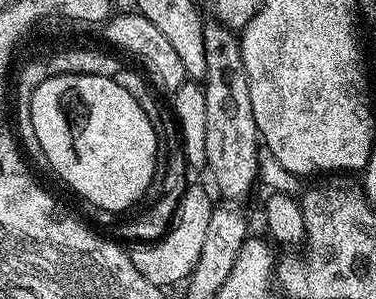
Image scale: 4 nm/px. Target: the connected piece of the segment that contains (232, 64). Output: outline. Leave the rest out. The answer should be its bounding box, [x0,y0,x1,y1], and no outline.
[203,22,261,202]

